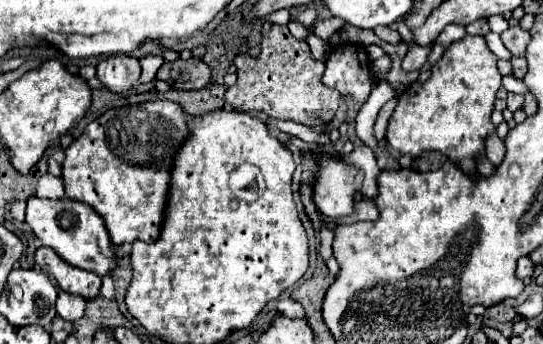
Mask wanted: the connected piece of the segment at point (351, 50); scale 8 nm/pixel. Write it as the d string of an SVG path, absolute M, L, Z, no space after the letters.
M357 44L331 48L321 82L327 88L337 90L341 96L351 96L359 104L367 102L371 90L375 88L375 78L371 76L365 48Z

